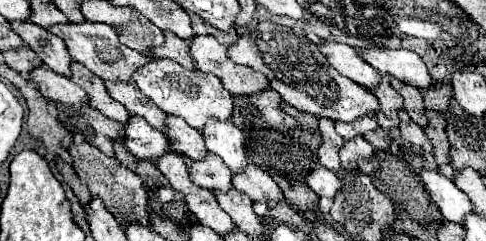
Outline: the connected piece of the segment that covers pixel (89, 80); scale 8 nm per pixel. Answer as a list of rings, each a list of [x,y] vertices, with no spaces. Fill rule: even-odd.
[[[77,61],[71,63],[71,81],[75,81],[79,87],[83,87],[87,91],[89,105],[99,109],[109,119],[119,121],[119,123],[125,123],[129,119],[129,111],[125,107],[121,107],[121,103],[117,103],[109,97],[109,93],[105,91],[103,81],[97,75],[89,73],[87,67],[83,67]]]

